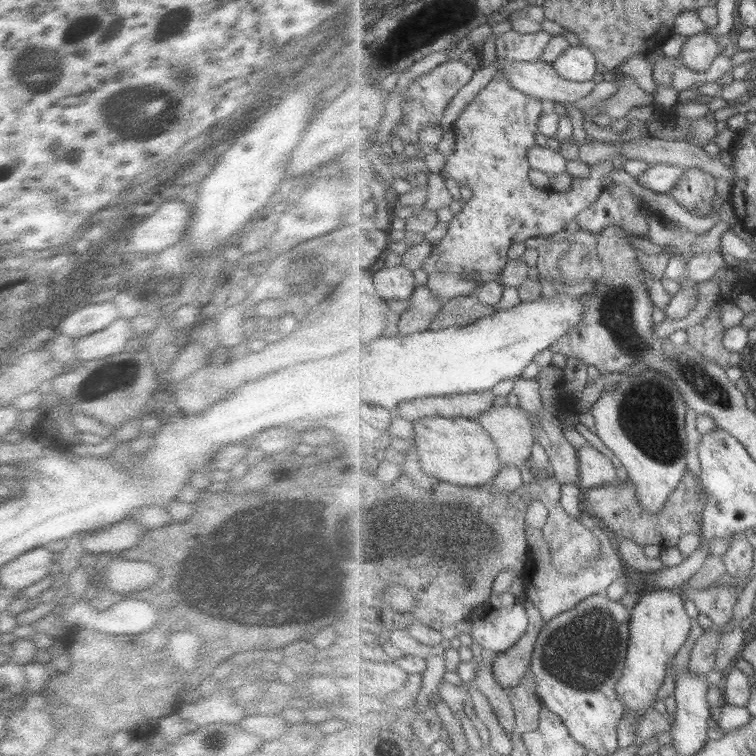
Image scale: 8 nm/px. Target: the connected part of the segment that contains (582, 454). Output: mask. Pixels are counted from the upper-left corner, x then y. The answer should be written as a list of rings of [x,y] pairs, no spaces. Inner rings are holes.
[[[590,444],[584,445],[579,448],[579,457],[581,462],[579,485],[585,491],[619,482],[616,466],[598,448]]]

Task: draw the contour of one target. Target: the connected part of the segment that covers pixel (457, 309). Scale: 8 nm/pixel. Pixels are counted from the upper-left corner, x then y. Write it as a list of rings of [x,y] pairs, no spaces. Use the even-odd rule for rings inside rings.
[[[475,296],[448,300],[431,324],[433,331],[451,326],[466,326],[486,317],[496,316],[498,309],[479,301]]]

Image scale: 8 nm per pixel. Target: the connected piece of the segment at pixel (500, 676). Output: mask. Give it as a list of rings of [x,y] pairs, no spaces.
[[[526,588],[521,601],[523,601],[523,607],[532,610],[532,626],[530,630],[523,631],[520,641],[510,650],[497,653],[494,668],[492,668],[493,678],[504,689],[522,685],[524,676],[531,672],[536,644],[547,624],[542,617],[542,611],[528,598]]]

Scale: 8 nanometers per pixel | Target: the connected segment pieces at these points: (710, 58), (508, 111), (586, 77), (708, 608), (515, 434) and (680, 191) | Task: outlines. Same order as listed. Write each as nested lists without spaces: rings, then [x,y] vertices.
[[[700,34],[689,39],[682,48],[684,63],[696,72],[706,72],[721,55],[722,47],[716,36]]]
[[[498,72],[452,124],[452,129],[457,136],[457,146],[449,156],[442,174],[446,180],[453,178],[460,188],[470,187],[473,198],[465,202],[463,210],[457,213],[454,221],[449,225],[448,235],[435,246],[432,257],[424,264],[422,269],[428,274],[436,272],[462,274],[466,278],[478,280],[480,282],[478,289],[482,288],[484,284],[498,280],[498,274],[503,274],[503,270],[510,262],[509,253],[514,244],[526,243],[530,238],[546,239],[567,231],[575,224],[574,220],[577,216],[590,208],[599,200],[600,195],[604,194],[606,191],[604,182],[614,170],[612,161],[594,165],[592,173],[586,178],[574,178],[572,188],[566,192],[537,188],[532,184],[530,170],[534,167],[531,165],[529,152],[538,142],[536,134],[540,133],[539,124],[543,116],[542,100],[516,88],[506,74]]]
[[[582,44],[570,47],[553,65],[560,76],[574,82],[594,80],[599,73],[595,51]]]
[[[686,582],[681,587],[684,598],[693,601],[699,612],[705,614],[718,628],[724,628],[735,618],[736,604],[740,602],[742,591],[734,585],[714,585],[710,589],[694,588]]]
[[[519,405],[494,406],[483,412],[478,418],[488,429],[492,439],[498,443],[502,466],[524,466],[526,460],[533,456],[536,443],[534,419],[532,415]]]
[[[688,168],[671,195],[692,215],[708,216],[715,208],[716,186],[716,176],[704,172],[702,168]]]

